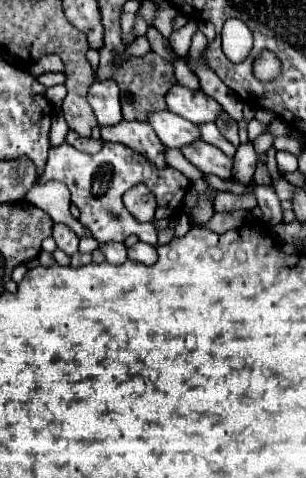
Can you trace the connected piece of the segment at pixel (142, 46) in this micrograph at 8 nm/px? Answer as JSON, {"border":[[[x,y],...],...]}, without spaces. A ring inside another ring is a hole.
{"border":[[[139,36],[131,46],[127,46],[125,54],[127,54],[127,56],[141,56],[141,54],[147,54],[149,50],[151,50],[151,46],[149,46],[147,36]]]}

